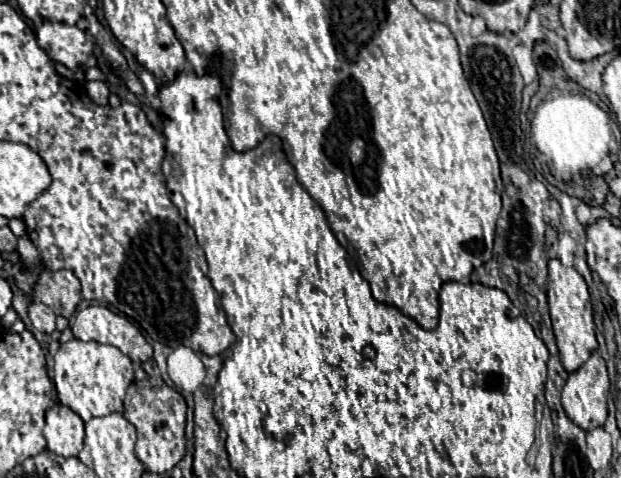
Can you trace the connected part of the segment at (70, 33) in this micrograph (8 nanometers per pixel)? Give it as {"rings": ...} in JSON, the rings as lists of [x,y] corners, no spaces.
{"rings":[[[44,22],[42,28],[36,30],[36,38],[38,46],[54,62],[60,62],[70,70],[86,64],[95,46],[94,36],[90,32],[56,22]]]}

